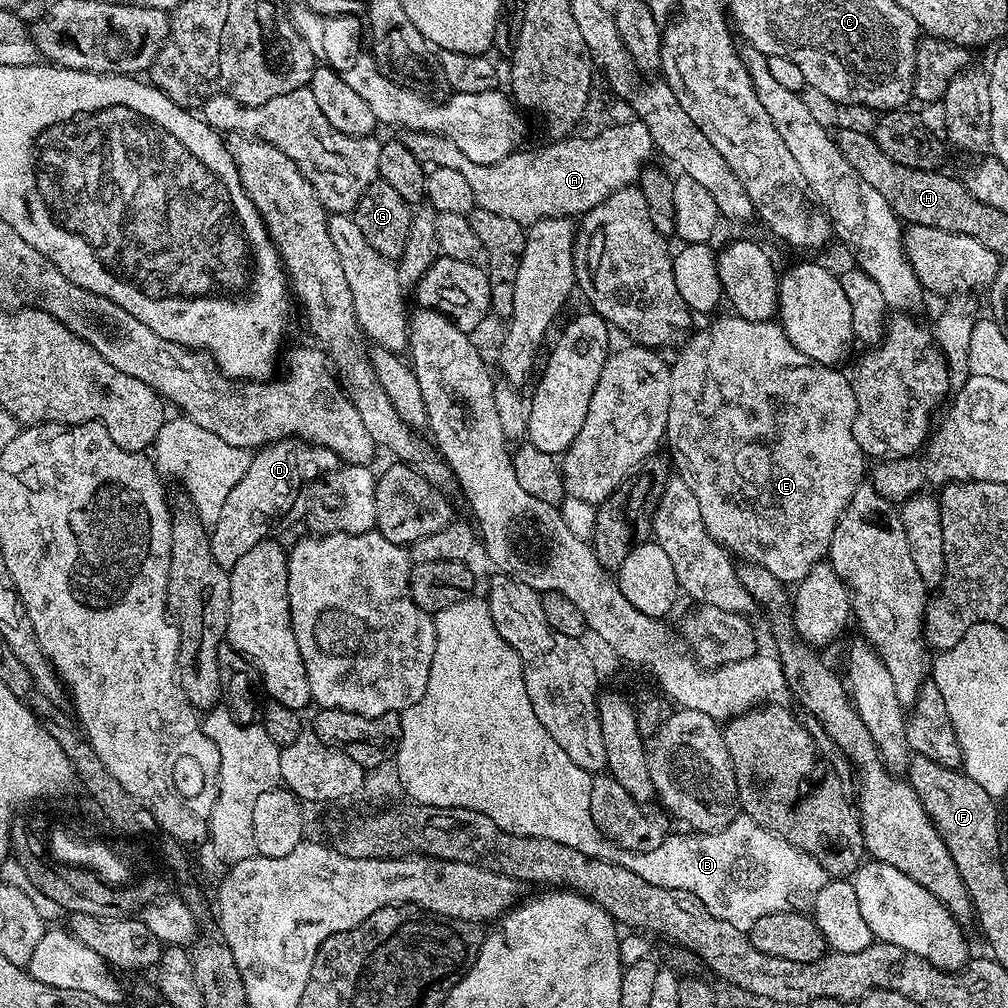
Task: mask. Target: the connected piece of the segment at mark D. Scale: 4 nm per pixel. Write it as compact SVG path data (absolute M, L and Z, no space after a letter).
M299 438L276 440L267 444L253 455L246 474L226 494L226 502L222 505L222 514L218 514L218 522L211 525L212 553L218 566L232 569L246 554L246 550L258 546L258 542L269 539L272 527L288 512L288 500L292 500L300 492L300 487L317 479L321 474L341 467L342 461L329 448L318 448Z

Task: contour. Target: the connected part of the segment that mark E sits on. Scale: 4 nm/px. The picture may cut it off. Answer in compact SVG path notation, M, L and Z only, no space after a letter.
M735 314L727 315L717 315L715 317L717 320L713 324L706 325L701 332L693 331L687 337L683 347L679 349L680 357L674 362L671 361L672 377L670 378L666 444L672 447L670 456L675 461L675 471L688 483L690 490L694 490L694 498L698 498L698 510L702 510L702 522L717 543L731 550L737 557L744 556L740 558L770 570L774 578L785 582L791 582L791 580L799 582L806 578L807 572L815 563L827 557L834 526L842 510L846 510L854 490L866 476L866 468L864 472L866 457L854 438L854 414L856 413L854 390L850 386L847 375L839 367L819 364L799 352L790 342L790 338L786 338L779 323L772 320L754 322Z

